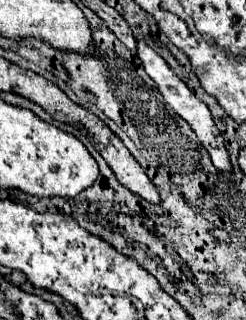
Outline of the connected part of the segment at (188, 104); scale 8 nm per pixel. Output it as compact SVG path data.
M138 40L138 42L136 42L136 54L138 54L138 58L140 58L144 70L148 72L148 76L156 82L156 86L158 86L158 90L162 92L164 100L172 106L172 110L174 110L182 120L186 120L186 122L192 126L192 130L196 132L198 140L200 140L202 146L208 150L208 154L210 154L214 166L216 166L218 170L230 170L230 160L228 160L228 152L226 152L226 148L224 148L224 140L222 140L222 136L220 136L220 132L218 132L218 128L216 128L216 124L214 124L214 120L212 120L212 116L210 116L208 106L206 106L202 100L198 100L198 98L194 96L194 92L172 72L172 68L164 62L164 58L162 58L156 50L152 50L148 44L144 44L144 42Z

